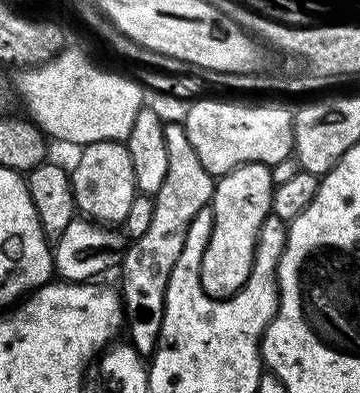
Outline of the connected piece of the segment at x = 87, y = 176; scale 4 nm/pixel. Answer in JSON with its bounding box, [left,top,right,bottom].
[71,140,139,222]

